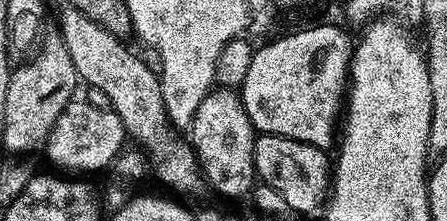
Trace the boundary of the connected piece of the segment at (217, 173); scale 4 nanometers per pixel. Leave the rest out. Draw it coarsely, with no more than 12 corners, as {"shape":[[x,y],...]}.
{"shape":[[236,91],[199,102],[188,139],[221,196],[255,187],[255,129]]}

